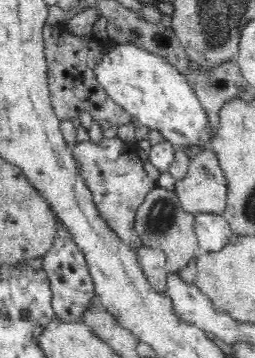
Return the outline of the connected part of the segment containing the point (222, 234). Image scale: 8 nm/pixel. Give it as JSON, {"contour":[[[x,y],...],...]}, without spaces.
{"contour":[[[197,213],[195,215],[195,231],[198,235],[201,251],[217,251],[226,246],[228,239],[234,234],[230,223],[214,213]]]}

